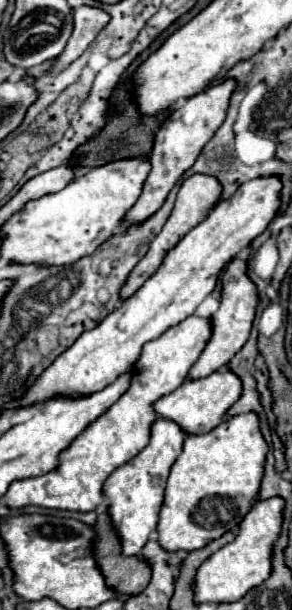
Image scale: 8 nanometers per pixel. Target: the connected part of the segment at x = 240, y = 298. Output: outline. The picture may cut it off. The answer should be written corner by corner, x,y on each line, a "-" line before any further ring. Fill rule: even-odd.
234,259
234,261
230,261
230,265
226,269
228,271
224,271
224,275
222,275
220,307
214,315
210,315
210,325
212,325
210,339
208,339
204,351
200,353
198,361
192,365
188,379
200,379
200,377
206,377
206,375
222,369
226,365
226,361
230,361
230,357
234,357
234,353
238,353
238,349
246,343
246,339
250,335
250,327
254,321
256,303
258,303
256,285
246,275
246,259

